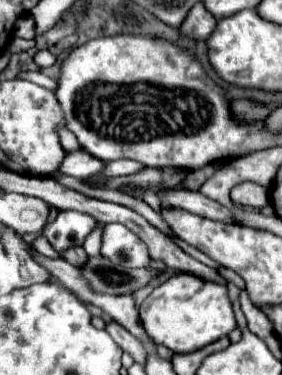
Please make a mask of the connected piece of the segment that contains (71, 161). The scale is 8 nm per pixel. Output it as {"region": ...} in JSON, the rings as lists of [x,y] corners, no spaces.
{"region":[[[83,148],[75,152],[67,152],[67,158],[63,160],[61,172],[75,176],[75,178],[91,178],[95,174],[101,174],[105,170],[107,162],[87,154]]]}

